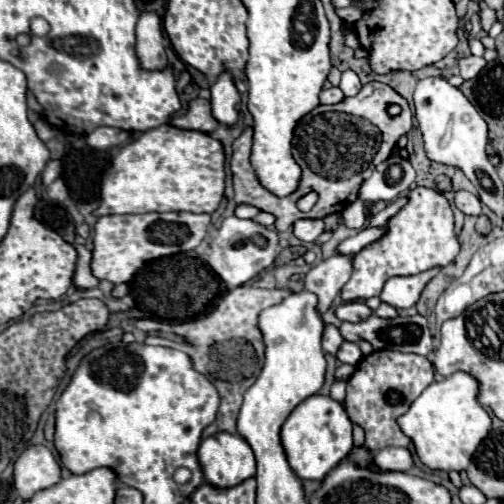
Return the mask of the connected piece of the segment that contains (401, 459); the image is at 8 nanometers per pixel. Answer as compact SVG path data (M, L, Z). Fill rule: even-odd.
M387 447L373 453L373 461L381 471L407 471L413 467L413 459L409 449L403 447Z

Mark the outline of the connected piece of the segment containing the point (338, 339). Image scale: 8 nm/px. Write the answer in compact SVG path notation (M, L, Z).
M325 325L325 331L323 331L323 351L335 355L341 343L343 343L343 337L341 337L339 329L335 325Z

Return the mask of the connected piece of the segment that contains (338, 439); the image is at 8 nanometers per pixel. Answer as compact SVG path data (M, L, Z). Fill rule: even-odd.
M311 395L303 403L299 403L281 429L281 443L295 475L299 479L321 481L353 449L351 431L353 423L349 421L343 405L335 399L325 395Z

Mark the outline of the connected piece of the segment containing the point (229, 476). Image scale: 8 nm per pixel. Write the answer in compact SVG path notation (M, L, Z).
M217 433L203 439L197 457L205 483L217 489L229 489L255 477L253 451L239 435Z

